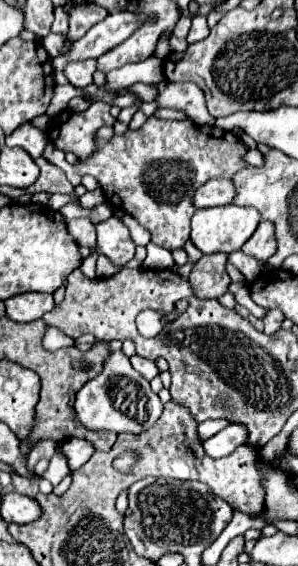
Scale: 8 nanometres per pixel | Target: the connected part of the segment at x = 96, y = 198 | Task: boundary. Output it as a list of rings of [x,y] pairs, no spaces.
[[[96,188],[94,192],[86,192],[86,194],[80,198],[80,202],[82,202],[84,208],[94,208],[96,204],[102,204],[102,202],[104,202],[104,194],[102,194],[100,188]]]

